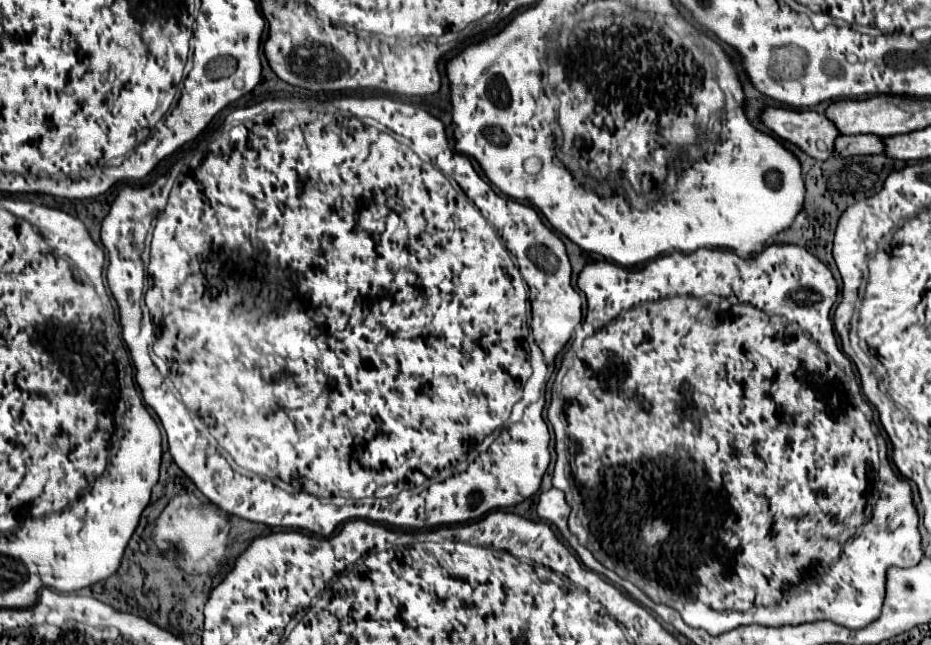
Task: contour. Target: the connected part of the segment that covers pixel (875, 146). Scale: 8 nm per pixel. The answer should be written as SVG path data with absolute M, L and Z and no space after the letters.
M839 135L835 141L835 155L875 155L883 151L883 139L877 135Z

